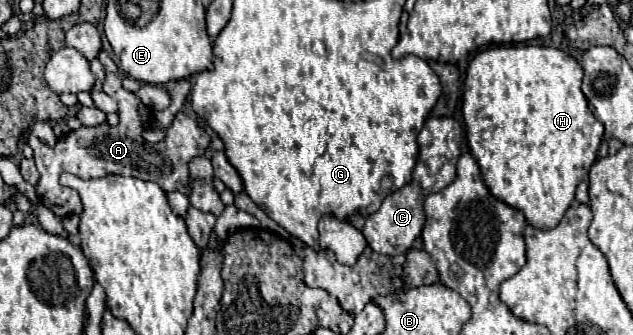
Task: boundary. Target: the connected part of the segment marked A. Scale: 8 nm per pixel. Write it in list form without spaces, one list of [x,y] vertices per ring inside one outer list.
[[[101,48],[99,52],[99,60],[105,66],[107,78],[105,78],[105,92],[109,96],[113,96],[119,102],[119,124],[113,128],[109,124],[101,124],[101,126],[81,126],[79,130],[69,132],[67,136],[59,138],[57,144],[53,148],[45,146],[39,138],[35,138],[33,134],[27,136],[29,146],[33,148],[33,160],[37,164],[39,170],[39,182],[35,186],[39,200],[59,218],[63,216],[71,216],[71,214],[81,214],[81,202],[79,202],[79,194],[73,192],[71,188],[63,188],[59,184],[59,174],[61,172],[71,172],[79,178],[103,178],[105,174],[119,174],[119,176],[133,176],[133,178],[141,178],[141,180],[149,180],[159,184],[165,192],[173,192],[179,190],[183,194],[189,192],[189,172],[187,172],[187,162],[193,156],[201,156],[207,146],[211,136],[197,124],[197,120],[193,120],[191,116],[187,116],[185,112],[179,112],[177,118],[173,120],[173,124],[167,130],[167,138],[163,142],[147,142],[143,138],[145,128],[151,122],[151,114],[149,108],[145,108],[141,104],[141,100],[133,94],[127,92],[121,86],[121,70],[117,68],[117,64],[111,60],[111,54]]]

